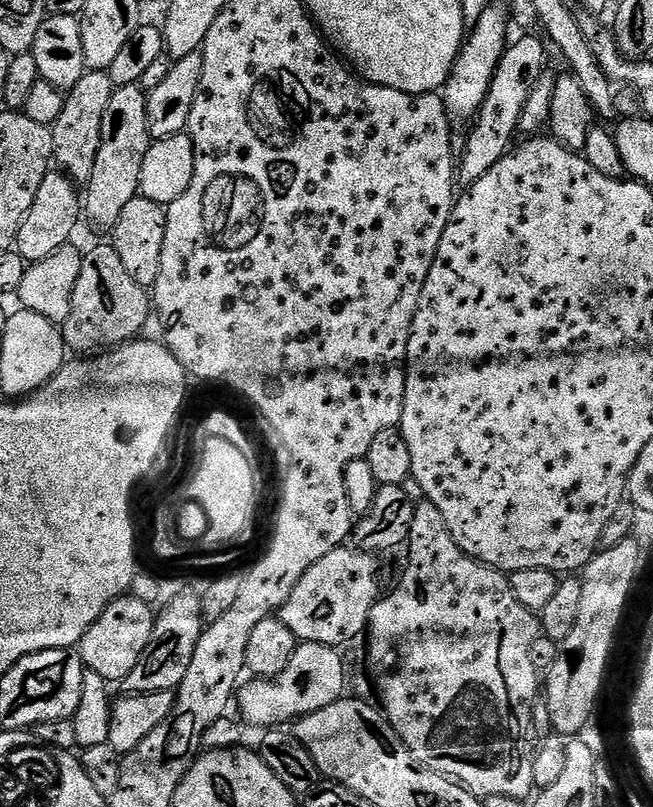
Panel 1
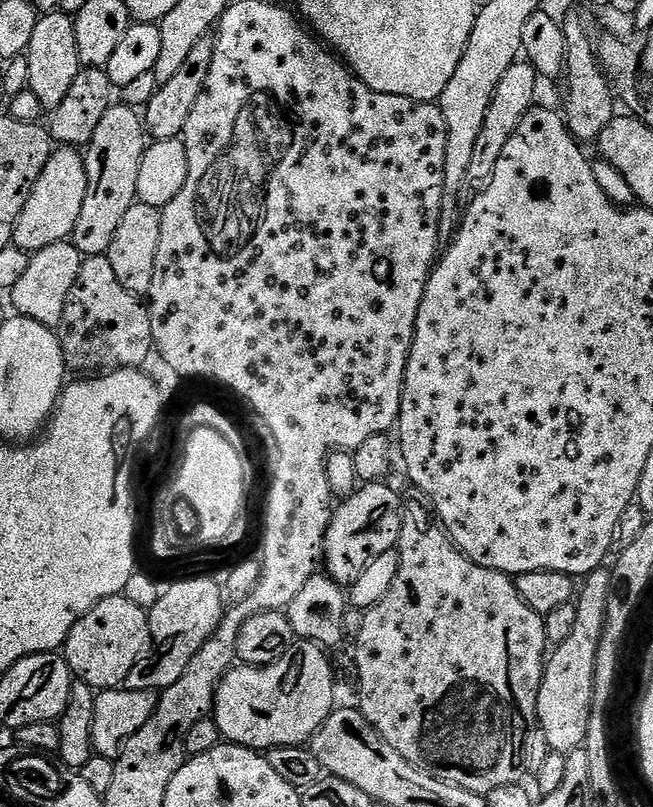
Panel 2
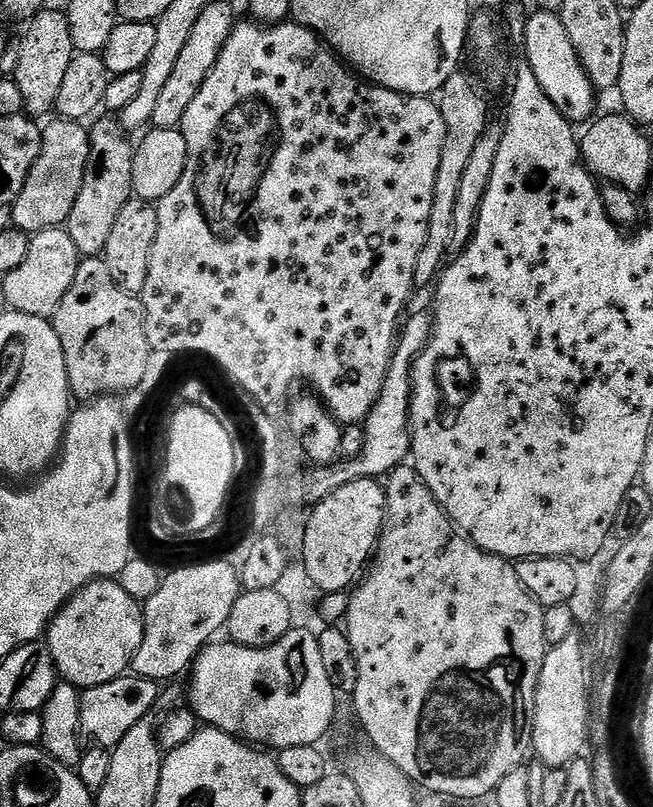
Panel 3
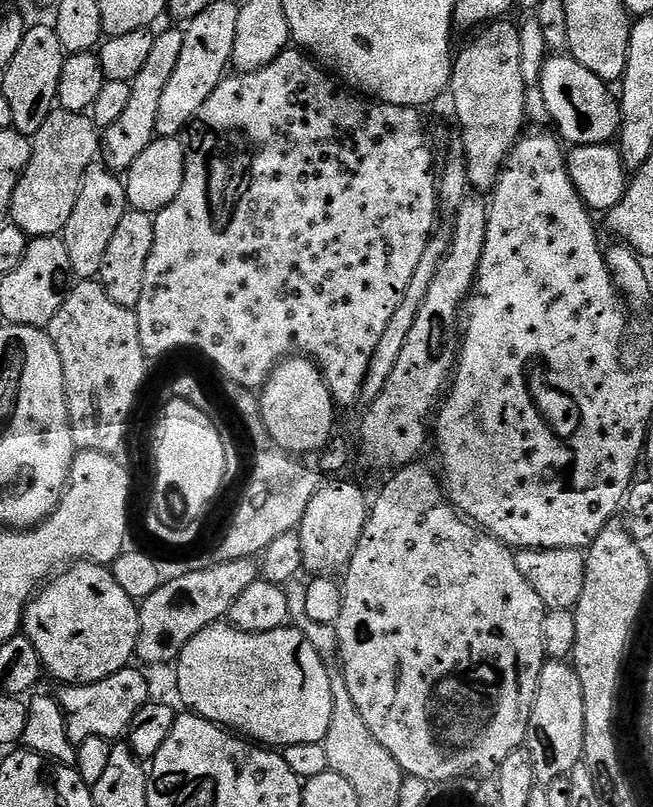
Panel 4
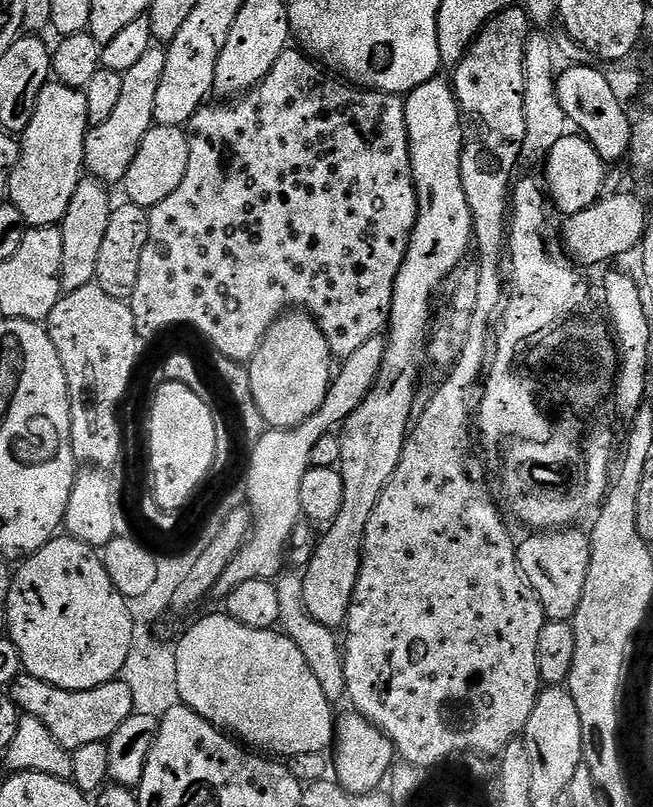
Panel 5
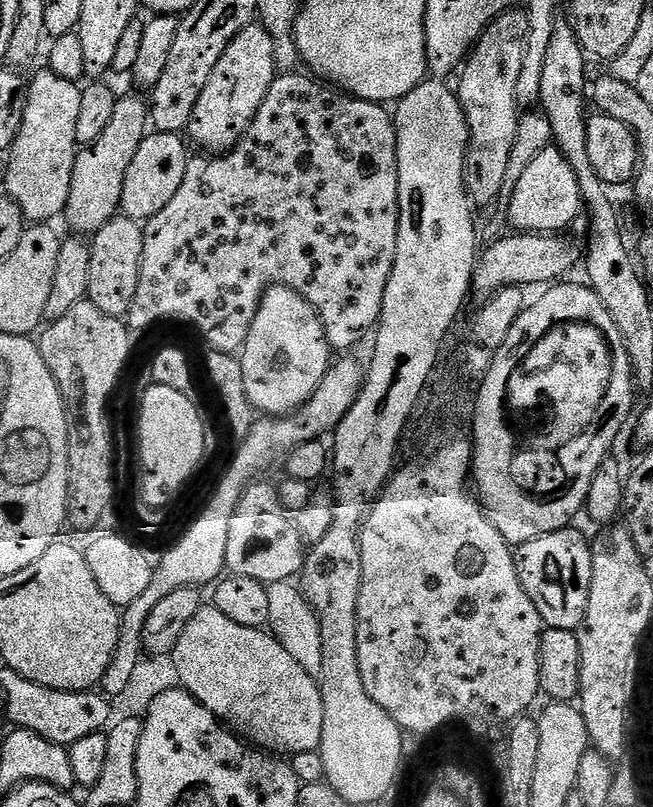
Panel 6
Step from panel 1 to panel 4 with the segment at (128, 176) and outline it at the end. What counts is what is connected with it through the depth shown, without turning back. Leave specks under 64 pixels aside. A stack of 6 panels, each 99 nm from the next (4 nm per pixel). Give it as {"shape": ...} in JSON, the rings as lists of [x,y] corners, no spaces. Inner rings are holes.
{"shape":[[[93,162],[86,170],[78,190],[78,203],[74,205],[70,222],[66,222],[62,233],[64,245],[70,253],[72,275],[77,281],[99,277],[102,258],[106,258],[106,250],[110,247],[118,222],[122,222],[124,215],[130,211],[124,180],[100,163]]]}

